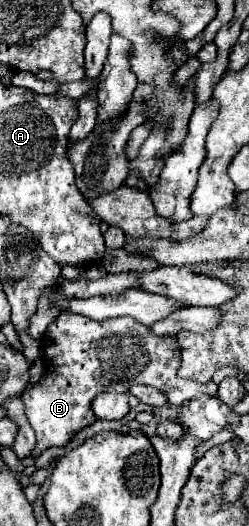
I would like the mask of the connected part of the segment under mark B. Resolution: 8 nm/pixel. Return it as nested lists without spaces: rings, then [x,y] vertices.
[[[60,312],[60,316],[48,324],[42,338],[46,372],[44,376],[24,392],[24,414],[36,432],[34,456],[52,446],[66,446],[70,438],[82,428],[90,426],[96,416],[90,412],[90,404],[100,392],[128,392],[136,384],[154,386],[168,396],[170,404],[184,404],[198,394],[216,396],[218,386],[214,382],[198,384],[182,380],[178,376],[180,346],[176,336],[156,336],[148,326],[134,318],[110,318],[96,322],[82,314]]]

